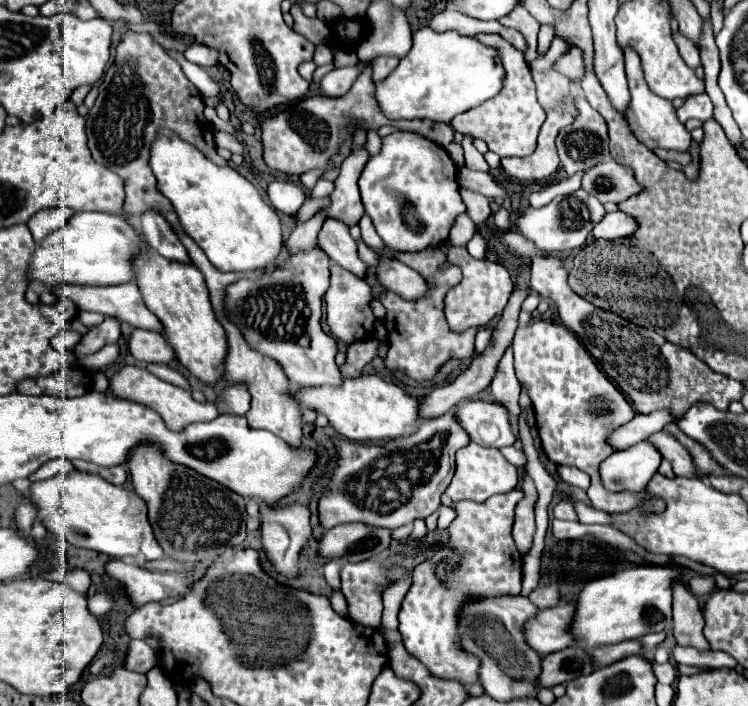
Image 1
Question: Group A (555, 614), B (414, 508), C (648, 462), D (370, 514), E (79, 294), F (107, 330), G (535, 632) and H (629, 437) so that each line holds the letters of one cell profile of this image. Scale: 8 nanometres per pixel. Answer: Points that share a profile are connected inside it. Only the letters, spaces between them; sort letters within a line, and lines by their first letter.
A G
B D
C
E
F
H

